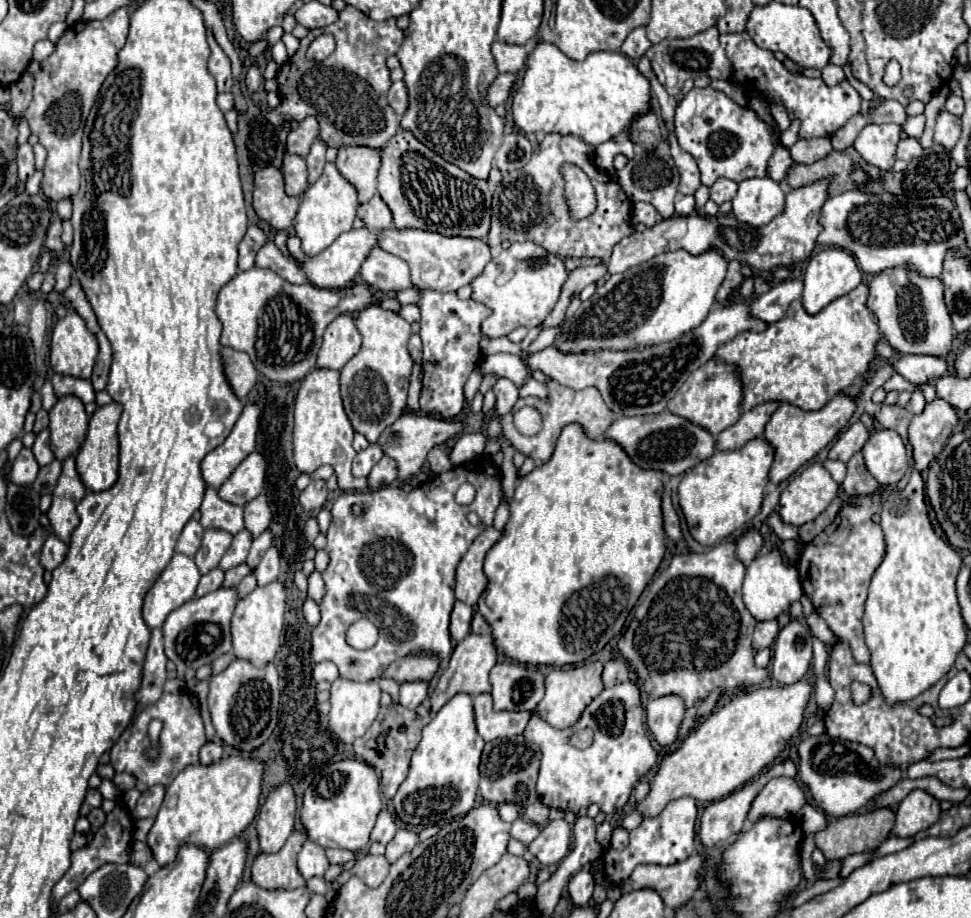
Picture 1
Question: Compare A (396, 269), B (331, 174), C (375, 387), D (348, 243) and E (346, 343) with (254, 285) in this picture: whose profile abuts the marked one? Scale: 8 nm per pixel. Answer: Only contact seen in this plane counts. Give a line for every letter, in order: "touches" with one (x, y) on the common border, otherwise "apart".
A: touches (367, 284)
B: apart
C: touches (366, 307)
D: touches (331, 288)
E: touches (325, 330)

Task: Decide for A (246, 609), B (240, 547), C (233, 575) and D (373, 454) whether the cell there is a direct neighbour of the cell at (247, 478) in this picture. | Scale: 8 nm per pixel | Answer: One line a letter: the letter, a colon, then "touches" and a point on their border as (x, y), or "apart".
A: apart
B: apart
C: apart
D: apart

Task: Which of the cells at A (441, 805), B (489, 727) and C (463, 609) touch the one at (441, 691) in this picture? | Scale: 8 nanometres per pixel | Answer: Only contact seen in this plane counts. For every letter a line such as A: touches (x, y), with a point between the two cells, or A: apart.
A: touches (451, 698)
B: touches (481, 692)
C: touches (463, 638)

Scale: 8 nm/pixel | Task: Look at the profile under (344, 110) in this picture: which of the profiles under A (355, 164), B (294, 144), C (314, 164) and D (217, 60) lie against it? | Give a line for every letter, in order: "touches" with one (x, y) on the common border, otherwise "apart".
A: touches (361, 145)
B: touches (317, 121)
C: touches (323, 141)
D: apart

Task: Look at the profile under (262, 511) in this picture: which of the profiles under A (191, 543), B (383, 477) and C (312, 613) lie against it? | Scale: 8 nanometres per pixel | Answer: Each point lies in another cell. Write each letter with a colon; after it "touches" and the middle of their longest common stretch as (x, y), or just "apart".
A: apart
B: apart
C: apart

